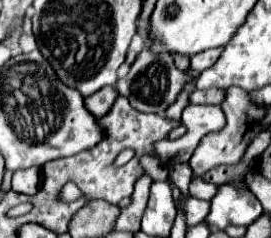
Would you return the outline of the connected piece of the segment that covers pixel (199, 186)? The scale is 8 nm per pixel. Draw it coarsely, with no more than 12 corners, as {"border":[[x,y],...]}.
{"border":[[193,175],[189,183],[191,197],[211,199],[217,185]]}

